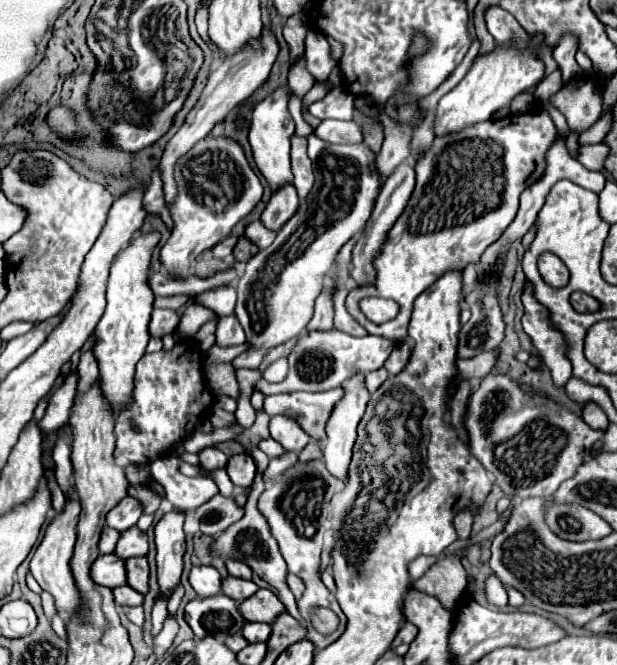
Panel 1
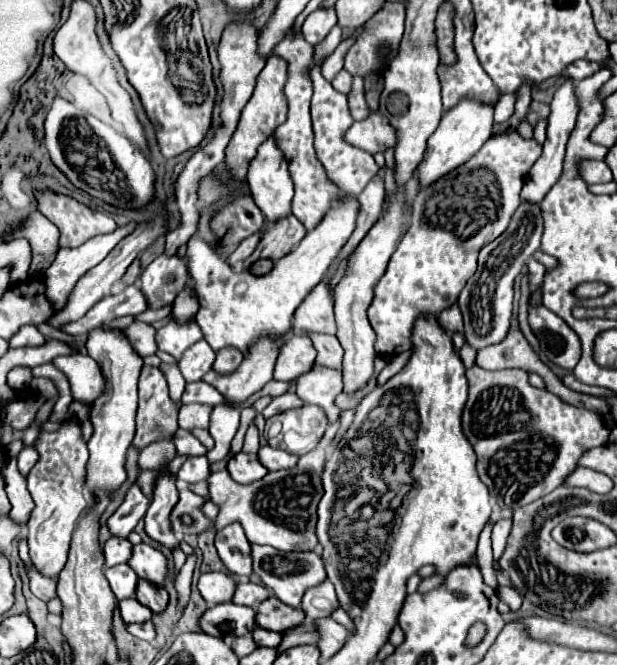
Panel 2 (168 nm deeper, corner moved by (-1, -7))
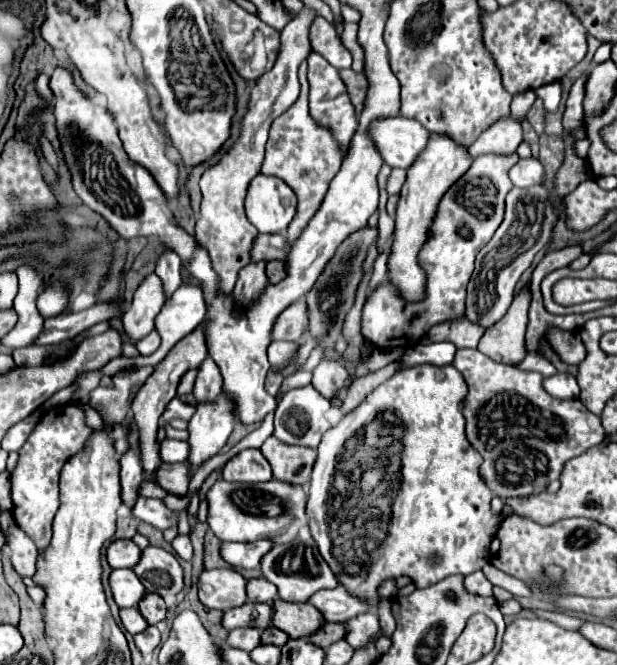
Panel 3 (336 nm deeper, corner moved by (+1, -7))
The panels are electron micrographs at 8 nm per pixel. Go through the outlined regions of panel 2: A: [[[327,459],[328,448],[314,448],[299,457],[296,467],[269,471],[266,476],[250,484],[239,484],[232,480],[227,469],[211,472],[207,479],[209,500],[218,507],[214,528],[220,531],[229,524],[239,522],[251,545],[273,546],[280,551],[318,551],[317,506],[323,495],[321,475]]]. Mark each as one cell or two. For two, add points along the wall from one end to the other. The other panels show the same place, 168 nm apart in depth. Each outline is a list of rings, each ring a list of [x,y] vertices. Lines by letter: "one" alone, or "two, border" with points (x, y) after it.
A: one

